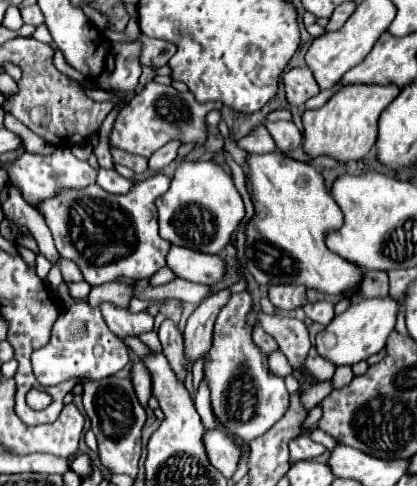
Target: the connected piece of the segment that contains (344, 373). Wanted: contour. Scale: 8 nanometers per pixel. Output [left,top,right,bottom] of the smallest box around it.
[331,365,353,389]

